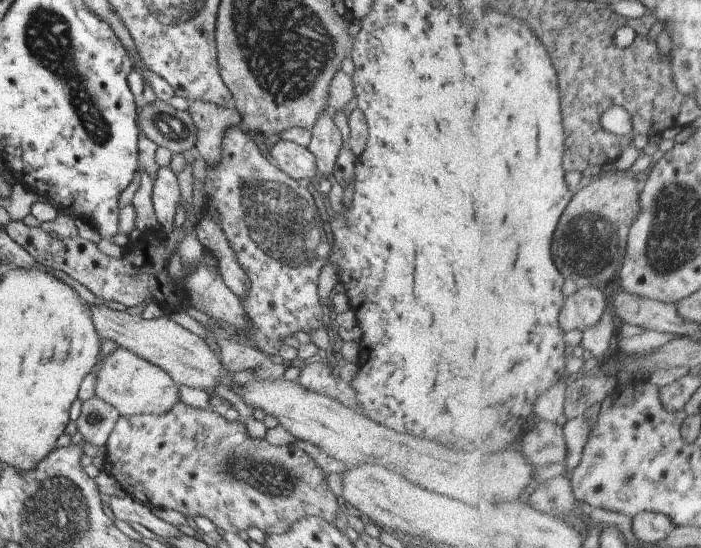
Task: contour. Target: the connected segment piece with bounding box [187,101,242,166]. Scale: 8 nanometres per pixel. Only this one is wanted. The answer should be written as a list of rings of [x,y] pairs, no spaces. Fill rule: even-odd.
[[[201,101],[188,102],[188,115],[194,124],[194,146],[196,158],[203,159],[207,165],[216,165],[220,157],[220,142],[229,125],[239,125],[241,122],[240,112],[235,106],[221,108]]]

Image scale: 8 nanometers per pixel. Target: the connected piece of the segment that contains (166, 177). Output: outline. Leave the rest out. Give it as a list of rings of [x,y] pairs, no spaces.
[[[169,166],[159,167],[152,180],[150,201],[156,221],[161,230],[168,234],[173,230],[173,215],[179,198],[176,176]]]

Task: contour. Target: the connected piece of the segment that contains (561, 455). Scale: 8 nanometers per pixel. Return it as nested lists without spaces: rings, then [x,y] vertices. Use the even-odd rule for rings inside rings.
[[[540,420],[523,440],[523,454],[533,468],[565,464],[567,453],[564,427],[555,423]]]

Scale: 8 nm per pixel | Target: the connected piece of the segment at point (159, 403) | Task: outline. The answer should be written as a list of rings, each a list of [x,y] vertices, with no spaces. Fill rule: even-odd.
[[[117,347],[105,356],[98,355],[92,369],[96,370],[94,395],[120,415],[160,415],[179,401],[177,385],[164,370],[124,348]]]

